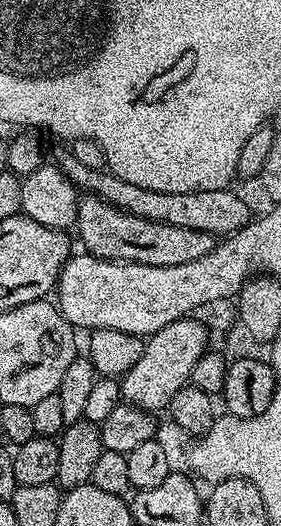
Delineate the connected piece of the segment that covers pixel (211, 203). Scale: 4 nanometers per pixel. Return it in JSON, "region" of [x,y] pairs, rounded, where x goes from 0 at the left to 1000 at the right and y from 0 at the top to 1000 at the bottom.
{"region":[[[246,283],[210,289],[206,302],[199,302],[199,314],[206,321],[228,327],[228,335],[242,335],[249,348],[260,350],[267,357],[278,359],[295,371],[331,373],[338,376],[352,376],[356,380],[370,380],[384,388],[399,388],[413,395],[427,395],[470,411],[498,411],[512,418],[541,418],[544,422],[566,422],[569,426],[612,426],[626,433],[683,433],[698,441],[740,441],[744,445],[758,445],[765,449],[815,449],[840,443],[861,430],[893,420],[897,414],[897,407],[886,407],[886,403],[875,401],[872,380],[861,378],[854,371],[829,369],[829,359],[819,357],[797,361],[744,361],[740,365],[541,365],[541,357],[495,357],[488,350],[456,350],[456,342],[427,342],[427,335],[391,329],[388,321],[331,323],[327,319],[302,316],[302,312],[285,312],[285,304],[270,304],[270,297]]]}

